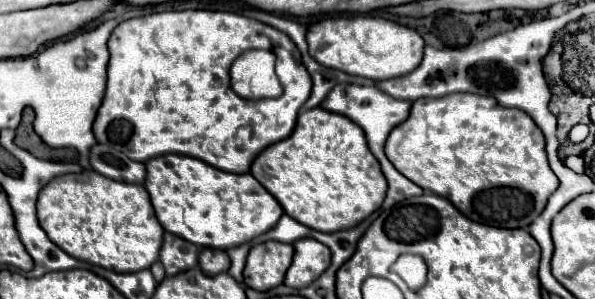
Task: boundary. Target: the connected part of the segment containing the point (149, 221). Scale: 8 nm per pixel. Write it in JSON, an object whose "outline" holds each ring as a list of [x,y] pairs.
{"outline":[[[95,170],[57,176],[39,192],[37,216],[47,236],[77,260],[113,272],[145,270],[159,260],[165,230],[153,212],[145,186],[107,180]]]}

